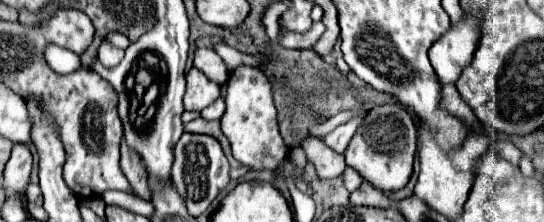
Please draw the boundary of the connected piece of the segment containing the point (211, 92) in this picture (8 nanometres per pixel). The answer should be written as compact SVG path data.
M192 67L186 73L186 95L184 95L186 111L202 111L218 97L220 97L220 85L210 81L200 69Z

